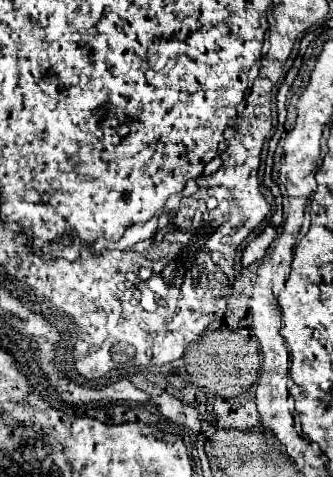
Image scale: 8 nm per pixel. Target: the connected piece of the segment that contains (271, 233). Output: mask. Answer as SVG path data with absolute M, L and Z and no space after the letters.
M265 225L263 231L257 233L257 235L247 243L247 247L243 249L243 259L241 259L243 267L249 267L251 263L259 261L259 259L265 255L267 247L271 245L271 241L275 239L275 235L277 235L275 227L273 227L273 225Z

